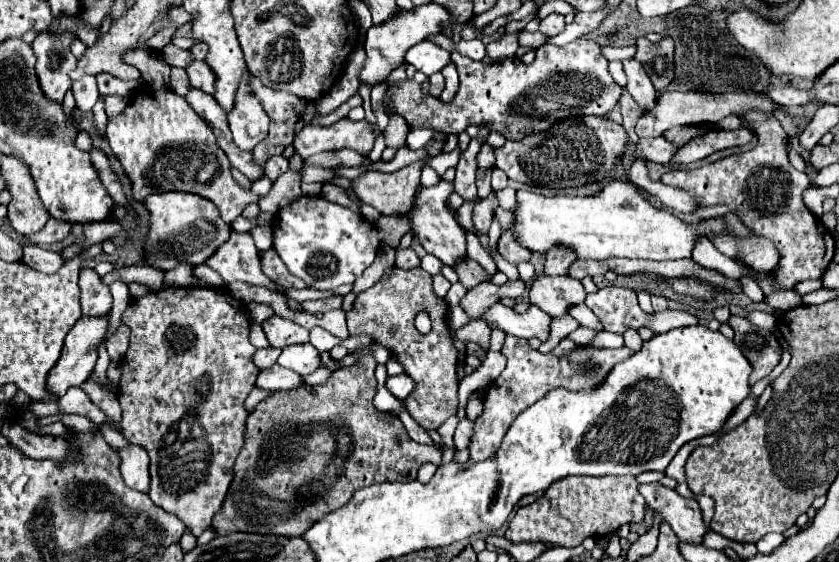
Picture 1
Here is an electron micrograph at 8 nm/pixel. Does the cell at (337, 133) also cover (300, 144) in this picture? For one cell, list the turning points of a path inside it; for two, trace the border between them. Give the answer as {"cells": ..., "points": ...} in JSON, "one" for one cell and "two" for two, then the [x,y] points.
{"cells":"one","points":[[335,139],[305,151]]}

